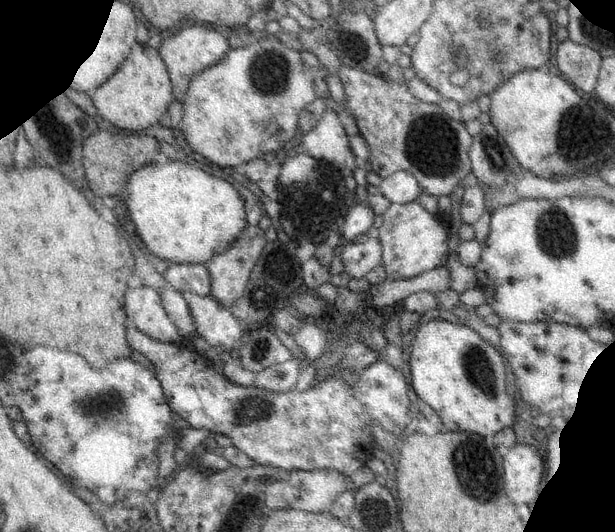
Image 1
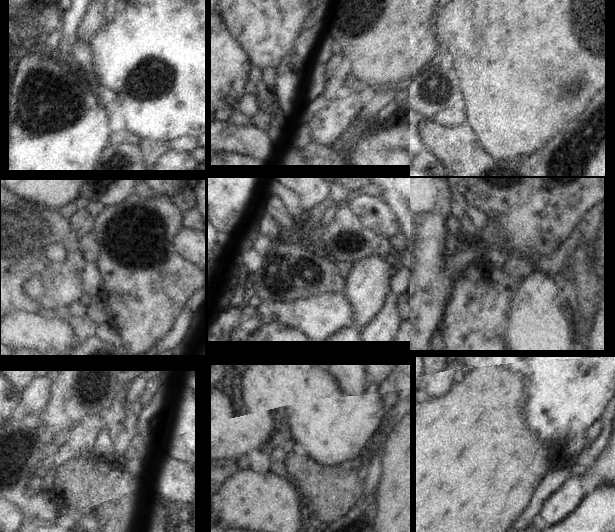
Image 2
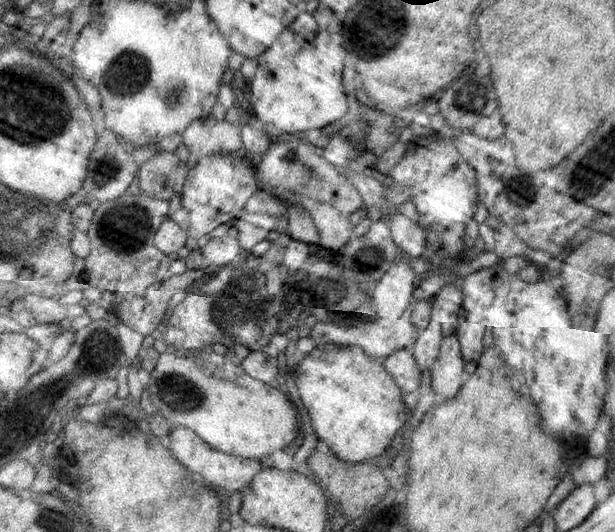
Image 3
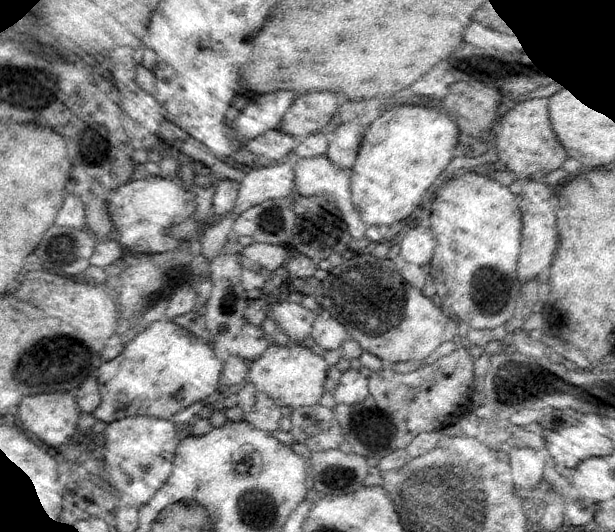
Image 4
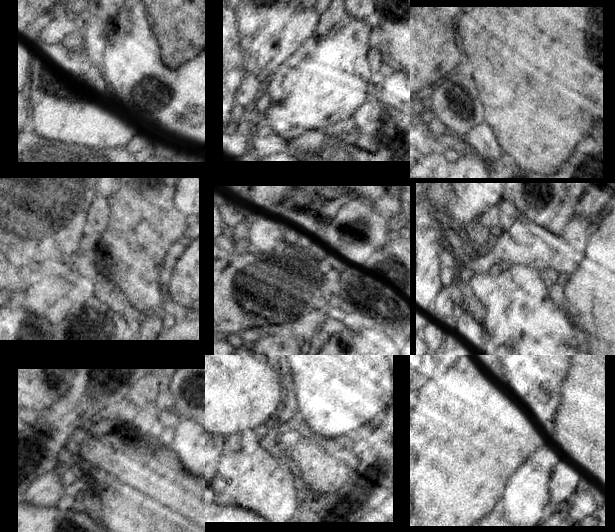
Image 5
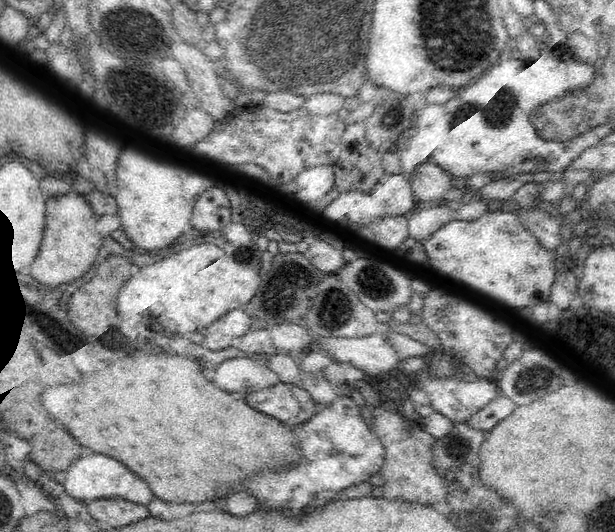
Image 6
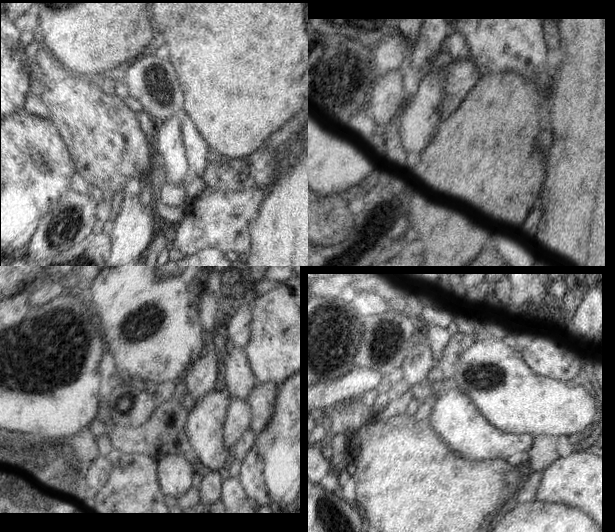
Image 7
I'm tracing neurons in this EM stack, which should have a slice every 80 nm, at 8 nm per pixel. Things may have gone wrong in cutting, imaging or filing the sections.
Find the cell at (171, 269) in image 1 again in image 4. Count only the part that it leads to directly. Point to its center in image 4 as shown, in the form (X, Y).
(343, 141)

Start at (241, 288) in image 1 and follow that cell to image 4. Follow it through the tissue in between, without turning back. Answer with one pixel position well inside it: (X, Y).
(309, 175)

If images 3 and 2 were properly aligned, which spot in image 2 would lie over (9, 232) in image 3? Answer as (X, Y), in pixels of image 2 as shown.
(12, 236)

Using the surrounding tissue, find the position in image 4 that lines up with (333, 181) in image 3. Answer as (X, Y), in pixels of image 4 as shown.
(224, 286)

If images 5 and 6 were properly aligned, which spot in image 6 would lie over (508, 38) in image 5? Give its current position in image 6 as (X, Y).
(606, 419)

